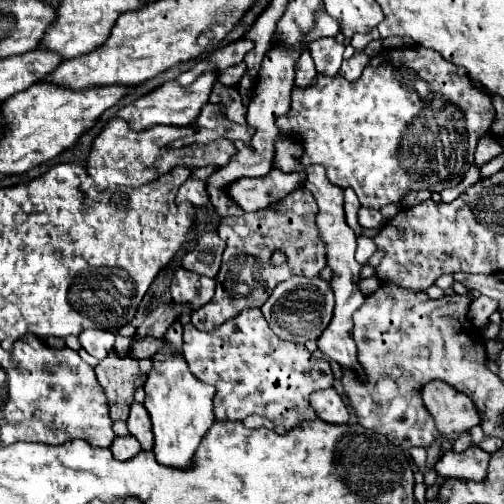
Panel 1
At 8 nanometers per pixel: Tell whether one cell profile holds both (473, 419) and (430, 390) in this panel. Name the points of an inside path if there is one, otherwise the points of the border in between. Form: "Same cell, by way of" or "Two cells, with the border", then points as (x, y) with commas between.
Same cell, by way of (441, 405)

